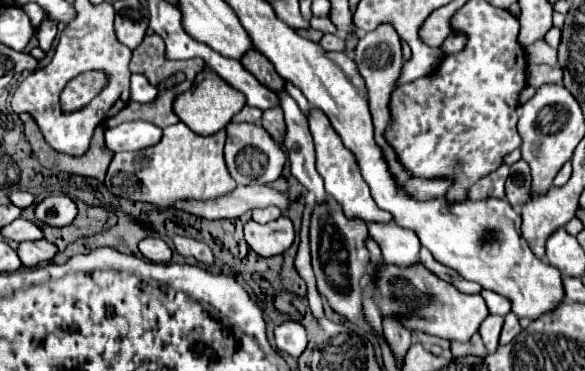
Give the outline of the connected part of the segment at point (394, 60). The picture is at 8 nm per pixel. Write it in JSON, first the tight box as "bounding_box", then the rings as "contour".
{"bounding_box":[355,25,411,183],"contour":[[[379,25],[375,31],[365,33],[359,39],[357,47],[355,47],[355,63],[357,63],[359,73],[365,79],[365,85],[369,89],[369,105],[371,105],[371,115],[373,115],[373,123],[375,123],[375,141],[379,143],[379,147],[385,153],[389,170],[403,183],[403,181],[411,179],[411,175],[409,175],[409,171],[405,171],[405,167],[401,167],[401,161],[397,159],[397,153],[393,151],[393,147],[389,147],[389,143],[385,139],[385,127],[389,127],[389,123],[391,123],[389,95],[393,95],[393,91],[397,89],[397,81],[399,81],[401,67],[403,67],[401,39],[399,39],[397,31],[391,25]]]}

